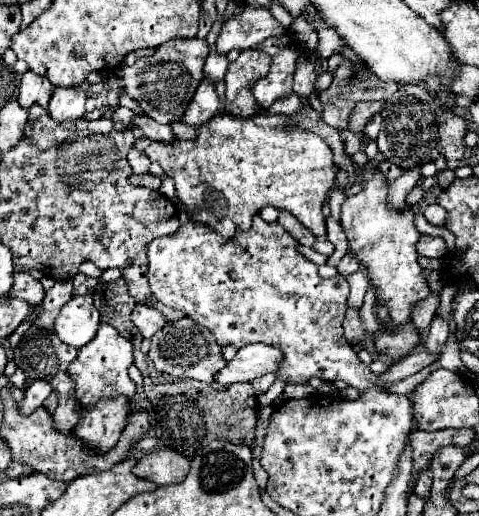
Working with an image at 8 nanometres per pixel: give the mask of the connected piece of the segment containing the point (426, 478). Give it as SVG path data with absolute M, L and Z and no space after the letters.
M427 470L427 472L423 472L423 476L417 480L417 484L415 484L415 494L419 496L419 498L427 498L429 496L429 492L431 492L431 482L433 482L433 476L431 476L431 470Z

